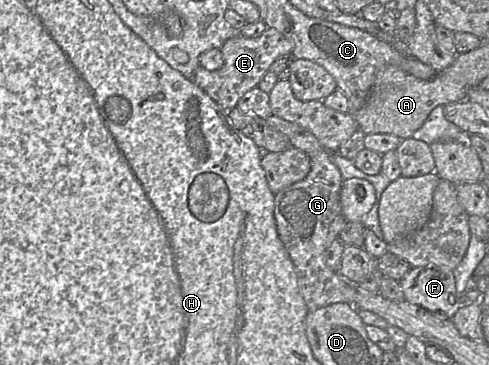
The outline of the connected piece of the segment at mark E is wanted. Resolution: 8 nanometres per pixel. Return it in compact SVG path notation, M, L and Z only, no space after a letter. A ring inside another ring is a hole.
M273 28L266 29L257 38L245 38L240 34L228 39L220 48L223 65L220 69L209 71L199 66L190 78L225 112L236 108L239 99L249 90L256 88L278 58L290 56L293 41Z

